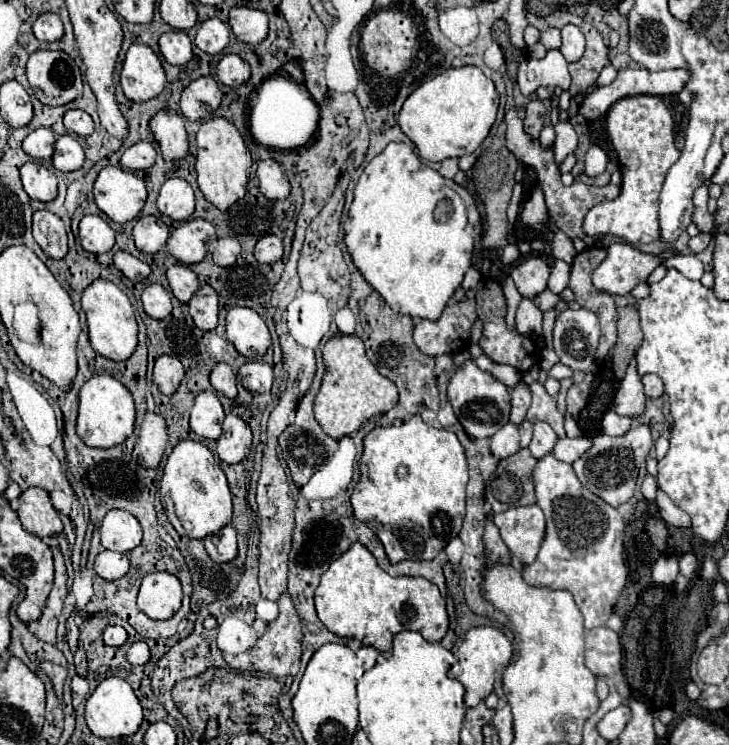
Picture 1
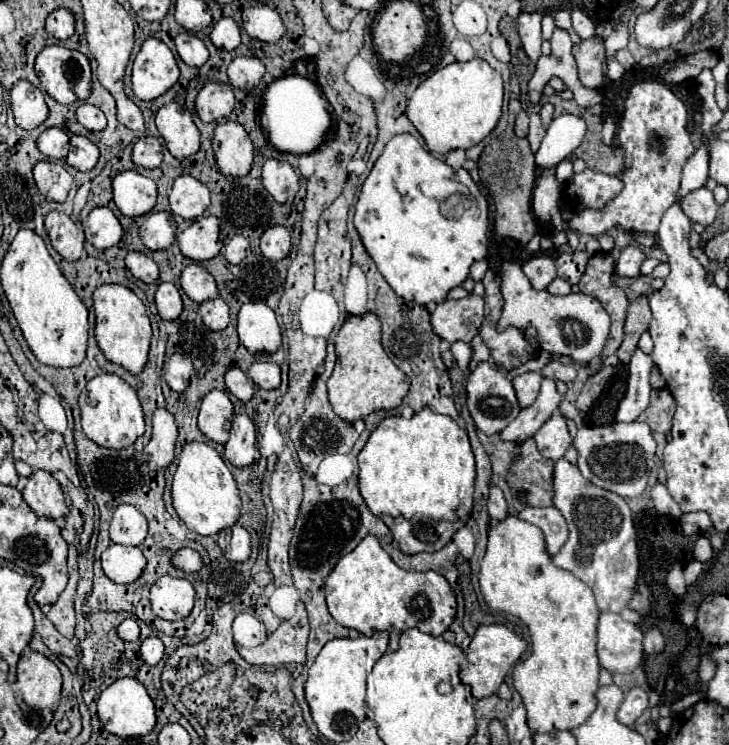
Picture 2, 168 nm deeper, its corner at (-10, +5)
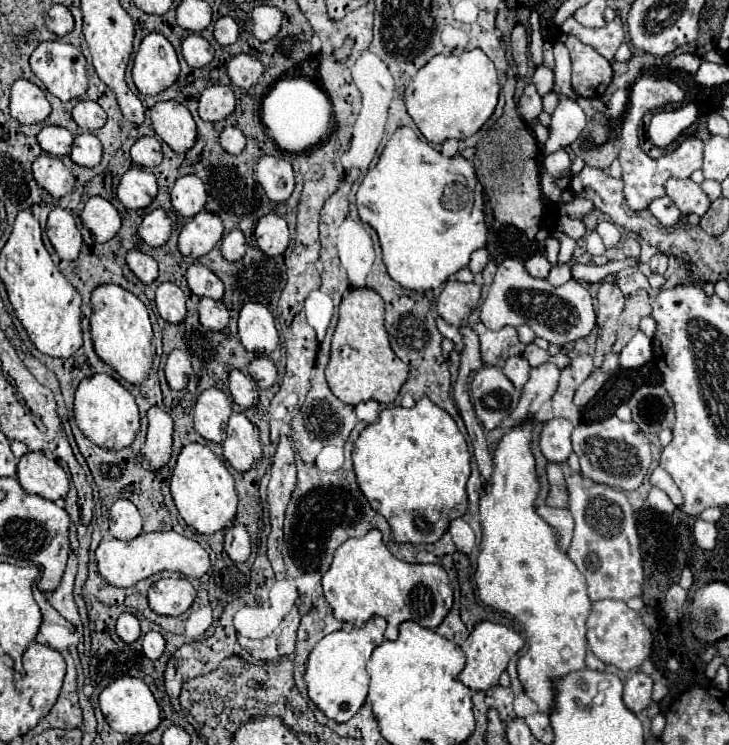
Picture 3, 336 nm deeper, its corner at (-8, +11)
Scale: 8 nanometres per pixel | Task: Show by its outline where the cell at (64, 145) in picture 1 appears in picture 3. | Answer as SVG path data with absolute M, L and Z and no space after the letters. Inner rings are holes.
M80 134L72 144L72 160L78 166L96 166L102 160L102 144L94 134Z

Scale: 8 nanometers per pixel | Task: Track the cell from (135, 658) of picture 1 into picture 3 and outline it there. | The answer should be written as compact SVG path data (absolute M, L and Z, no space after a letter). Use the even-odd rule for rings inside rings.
M148 632L144 634L142 638L142 646L144 646L144 654L150 658L150 660L158 660L164 652L164 636L160 632Z

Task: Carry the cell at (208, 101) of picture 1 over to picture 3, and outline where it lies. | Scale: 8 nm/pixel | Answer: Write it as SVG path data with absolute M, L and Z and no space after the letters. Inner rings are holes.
M210 86L200 96L198 114L204 122L220 122L234 112L236 98L228 86Z

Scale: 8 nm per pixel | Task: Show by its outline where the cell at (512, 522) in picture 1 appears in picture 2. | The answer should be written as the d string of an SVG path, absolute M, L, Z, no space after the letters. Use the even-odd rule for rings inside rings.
M528 506L522 512L518 512L516 516L520 520L526 520L526 522L538 526L544 532L546 552L550 556L554 556L568 538L566 522L564 522L562 514L554 506L548 506L548 508L532 508L532 506Z

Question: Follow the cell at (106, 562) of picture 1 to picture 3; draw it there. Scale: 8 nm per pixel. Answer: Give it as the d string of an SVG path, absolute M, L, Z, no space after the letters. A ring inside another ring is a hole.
M170 530L170 532L140 534L128 542L106 538L96 548L96 564L98 564L100 576L108 584L118 586L118 588L128 588L162 570L180 572L186 578L202 578L210 568L210 556L198 542Z

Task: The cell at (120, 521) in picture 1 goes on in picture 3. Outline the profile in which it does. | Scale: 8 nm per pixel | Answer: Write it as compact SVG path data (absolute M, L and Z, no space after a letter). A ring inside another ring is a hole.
M116 500L110 508L110 532L118 540L132 540L142 532L142 516L130 500Z

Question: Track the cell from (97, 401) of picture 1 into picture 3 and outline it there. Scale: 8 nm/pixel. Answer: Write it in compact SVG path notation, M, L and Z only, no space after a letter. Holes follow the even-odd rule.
M94 374L80 382L74 398L74 412L76 412L76 424L82 430L82 434L90 442L106 450L118 450L130 446L136 434L140 432L140 418L134 396L108 374Z

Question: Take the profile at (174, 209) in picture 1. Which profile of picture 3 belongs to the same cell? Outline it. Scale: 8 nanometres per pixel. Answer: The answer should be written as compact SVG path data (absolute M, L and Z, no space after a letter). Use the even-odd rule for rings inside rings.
M182 176L172 188L172 206L184 218L194 218L206 206L206 188L198 176Z

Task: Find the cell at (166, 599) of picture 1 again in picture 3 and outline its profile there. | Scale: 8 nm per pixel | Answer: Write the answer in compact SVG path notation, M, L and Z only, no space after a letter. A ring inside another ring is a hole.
M162 578L148 590L148 604L156 614L180 616L196 598L194 586L186 578Z

